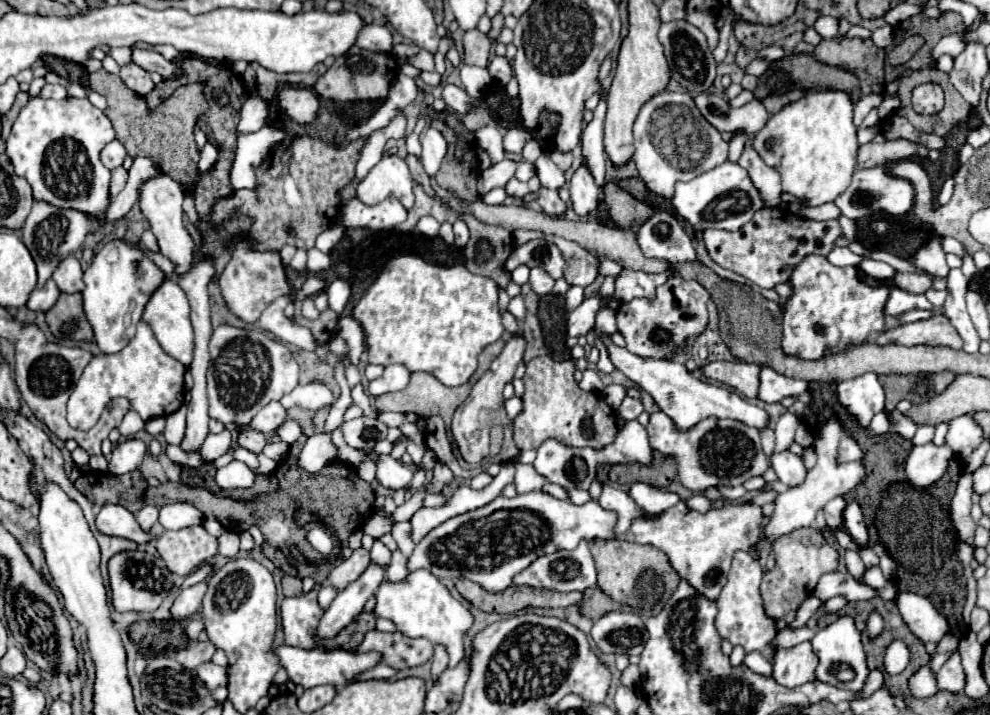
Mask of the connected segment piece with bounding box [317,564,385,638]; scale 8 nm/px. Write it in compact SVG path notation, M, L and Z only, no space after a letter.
M371 564L355 582L351 582L343 592L339 592L329 610L323 614L317 626L317 636L335 638L345 626L349 626L355 616L363 610L365 602L375 594L383 578L385 570L381 566Z

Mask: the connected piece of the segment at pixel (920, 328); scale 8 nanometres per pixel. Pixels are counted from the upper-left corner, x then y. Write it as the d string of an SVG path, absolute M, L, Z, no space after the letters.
M933 314L927 320L901 324L893 330L885 330L877 336L877 344L903 344L903 346L949 346L953 350L961 350L963 340L957 330L951 326L949 318L943 314Z

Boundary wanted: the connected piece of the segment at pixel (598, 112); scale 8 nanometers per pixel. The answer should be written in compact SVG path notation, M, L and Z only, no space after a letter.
M603 90L599 92L601 100L597 108L593 110L593 120L583 130L583 156L587 166L591 168L591 174L599 188L605 186L605 150L603 150L603 120L605 120L605 96Z

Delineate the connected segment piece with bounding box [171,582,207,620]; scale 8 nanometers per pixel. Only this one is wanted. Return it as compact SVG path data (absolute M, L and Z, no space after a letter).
M199 582L199 584L195 584L195 586L183 590L183 592L175 598L175 604L173 604L173 608L171 608L173 618L175 618L175 620L181 620L181 618L185 618L185 616L193 616L193 614L199 610L199 606L201 606L201 598L203 598L205 590L207 590L207 584L205 584L205 582Z

